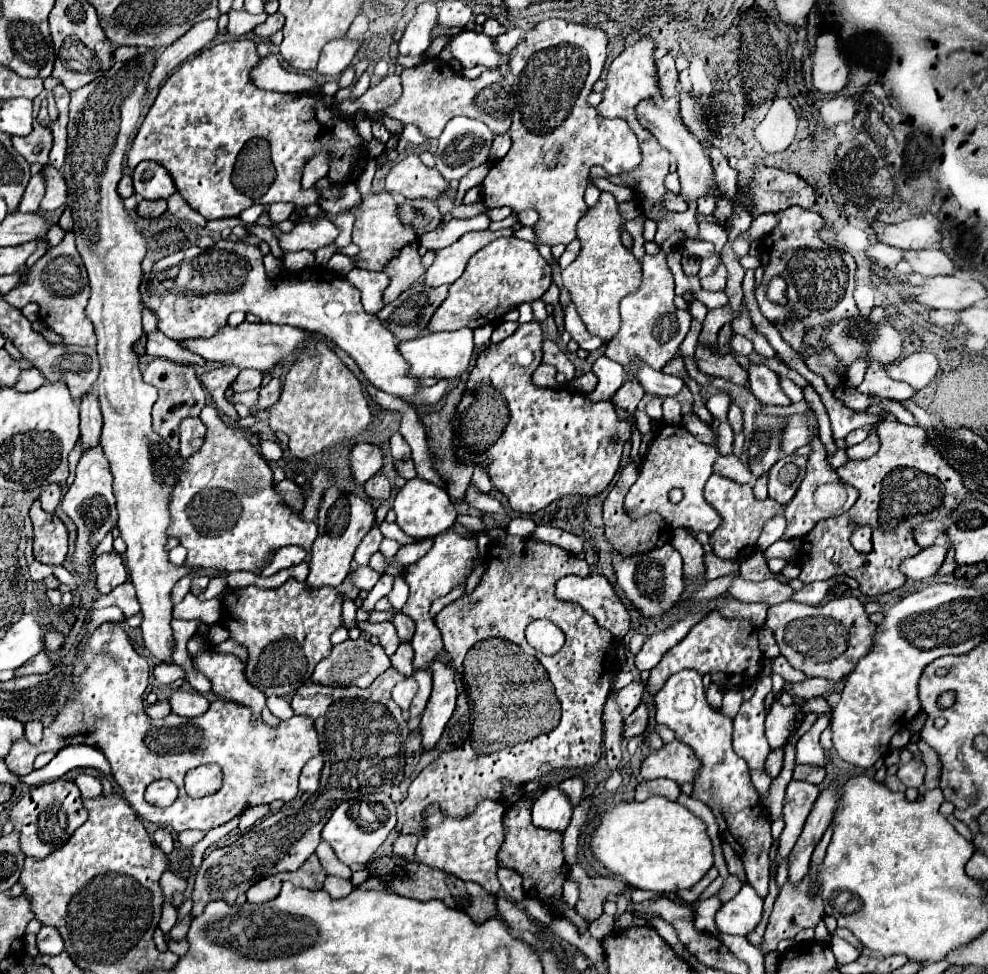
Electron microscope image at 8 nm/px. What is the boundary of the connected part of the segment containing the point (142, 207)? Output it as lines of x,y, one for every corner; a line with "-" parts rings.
140,201
136,207
136,213
146,219
160,217
164,211
166,211
166,201

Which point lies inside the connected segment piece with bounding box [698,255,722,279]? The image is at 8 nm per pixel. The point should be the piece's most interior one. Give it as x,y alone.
709,266

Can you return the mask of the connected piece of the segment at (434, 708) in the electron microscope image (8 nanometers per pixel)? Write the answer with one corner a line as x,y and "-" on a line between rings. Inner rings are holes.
434,659
428,663
432,671
432,693
430,701
422,713
422,745
430,749
438,743
448,719
452,717
452,711
456,707
456,683
454,683
454,671
446,663

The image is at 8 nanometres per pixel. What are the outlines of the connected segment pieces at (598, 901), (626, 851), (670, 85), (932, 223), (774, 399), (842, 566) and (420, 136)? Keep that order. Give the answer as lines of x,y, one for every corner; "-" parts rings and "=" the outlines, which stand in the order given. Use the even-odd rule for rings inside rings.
570,865
568,881
578,881
580,887
580,899
576,903
578,915
582,915
586,921
590,921
592,915
602,913
602,905
608,895
620,895
626,887
620,879
610,877
588,877
586,871
580,865
=
652,795
646,801
620,801
610,805
592,833
590,851
612,875
624,877
636,889
676,893
696,885
714,865
706,825
680,803
=
664,55
662,59
656,61
656,77
658,77
658,87
662,93
662,99
678,97
678,89
676,89
678,71
676,71
672,55
=
932,213
912,217
902,223
870,223
876,239
880,243
898,247
898,249
930,249
940,243
940,221
=
752,363
748,369
750,389
764,405
790,405
792,401
780,389
780,377
764,365
=
886,419
886,421
878,423
874,431
876,431
878,441
880,441
878,453
874,453
868,459
850,459
848,463
844,463
842,467
836,469
844,483
854,485
860,491
860,499
854,503
854,507
850,511
842,513
840,517
830,517
830,519
818,521
818,525
802,539
802,551
798,555
800,557
800,567
802,567
802,573
800,573
798,579
802,583
824,581
824,579
830,579
832,575
844,573
844,575
856,579
860,583
860,587
862,587
862,593
870,595
870,597
882,595
886,591
902,587
906,577
900,573
898,567
906,557
912,557
912,555
916,555
920,551
920,547
912,539
914,525
920,525
926,519
940,517
942,509
944,509
944,497
946,497
946,513
950,513
950,511
954,511
958,507
958,501
962,501
968,495
968,489
964,487
960,475
936,453
936,449
932,445
926,445
926,431
924,429
920,429
918,425
902,425
896,419
894,421
-
858,525
872,525
872,545
874,545
874,549
868,555
858,553
850,545
850,533
854,533
854,529
-
828,547
834,549
832,559
826,559
826,555
824,555
824,551
-
862,565
866,565
868,571
860,577
858,569
=
406,125
406,127
404,127
402,137
404,137
406,141
414,143
414,145
422,145
422,143
426,141
426,135
424,135
424,133
420,133
420,129
416,129
415,125

